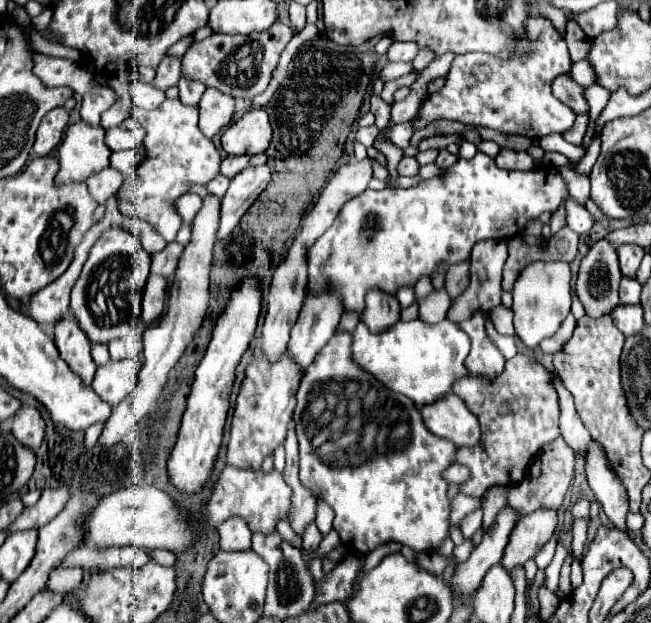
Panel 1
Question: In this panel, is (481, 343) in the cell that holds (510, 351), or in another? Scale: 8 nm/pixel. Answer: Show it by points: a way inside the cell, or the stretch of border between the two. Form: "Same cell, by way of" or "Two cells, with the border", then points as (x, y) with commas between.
Two cells, with the border (488, 321), (486, 323), (487, 334), (489, 338), (493, 339), (493, 342), (506, 360)

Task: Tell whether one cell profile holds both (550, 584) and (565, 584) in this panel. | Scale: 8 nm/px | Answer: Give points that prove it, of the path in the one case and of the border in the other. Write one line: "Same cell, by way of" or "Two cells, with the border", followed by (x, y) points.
Two cells, with the border (558, 588), (560, 582), (560, 571), (563, 562), (570, 553)

